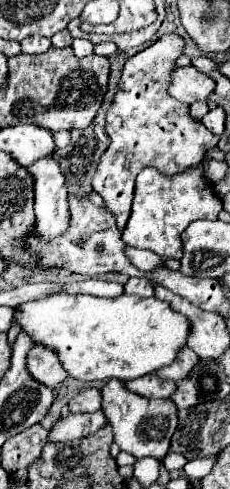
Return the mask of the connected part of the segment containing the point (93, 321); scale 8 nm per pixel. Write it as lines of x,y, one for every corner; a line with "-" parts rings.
55,292
47,298
33,300
19,306
21,314
17,316
21,328
31,334
33,342
45,344
57,350
61,364
69,376
77,380
97,382
97,380
135,380
145,374
157,372
161,366
169,366
177,360
177,354
185,348
189,338
189,320
183,314
177,314
167,302
159,298
139,298
139,296
117,296
117,298
97,298
97,296
71,296

